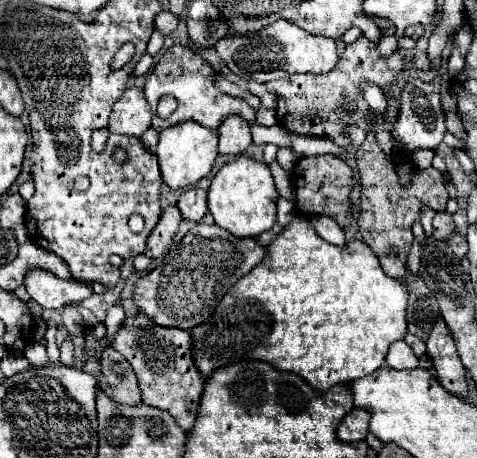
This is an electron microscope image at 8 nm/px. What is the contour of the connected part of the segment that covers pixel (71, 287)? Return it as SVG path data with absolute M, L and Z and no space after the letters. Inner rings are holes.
M41 269L27 273L25 287L31 299L45 309L63 309L71 303L83 301L93 293L93 289L87 283L77 283L73 279L63 281Z

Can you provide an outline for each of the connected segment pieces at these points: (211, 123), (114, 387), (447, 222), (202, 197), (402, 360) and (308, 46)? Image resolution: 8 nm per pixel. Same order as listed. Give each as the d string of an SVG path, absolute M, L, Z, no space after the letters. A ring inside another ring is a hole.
M175 45L167 53L163 53L157 59L157 65L153 67L153 71L147 75L147 83L145 83L145 89L143 89L147 101L149 101L149 105L153 109L153 129L155 131L163 131L165 127L171 127L171 125L177 125L181 121L193 119L193 121L201 123L203 127L217 131L225 117L241 115L251 125L253 143L255 145L273 143L277 147L289 147L289 137L287 137L287 133L279 125L275 125L275 127L261 127L261 125L257 125L257 111L253 107L249 107L245 99L229 97L229 95L223 95L223 93L215 91L217 87L213 85L213 77L215 77L213 67L191 47ZM163 95L173 95L177 99L177 103L179 103L177 111L171 117L167 117L167 119L159 119L157 111L155 111L157 103L159 103L159 99Z
M111 347L101 351L99 387L107 397L121 405L141 405L141 389L129 361Z
M437 213L433 217L433 239L437 241L447 241L455 231L455 223L453 217L449 213Z
M191 187L191 189L183 191L177 207L179 207L183 219L197 223L207 213L207 191L201 187Z
M395 341L389 347L385 361L393 369L413 369L413 367L417 367L417 357L413 355L411 347L405 341Z
M277 21L275 25L267 25L265 29L259 29L249 37L237 35L237 37L221 39L215 51L231 73L259 83L267 83L293 73L315 73L315 75L329 73L339 61L335 51L335 39L305 33L301 27L293 25L291 21Z

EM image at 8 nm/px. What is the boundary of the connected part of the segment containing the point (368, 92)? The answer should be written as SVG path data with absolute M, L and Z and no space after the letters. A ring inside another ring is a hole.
M363 85L363 97L367 99L369 103L369 109L375 111L377 117L385 115L387 113L387 99L385 99L385 91L375 87L375 85Z

